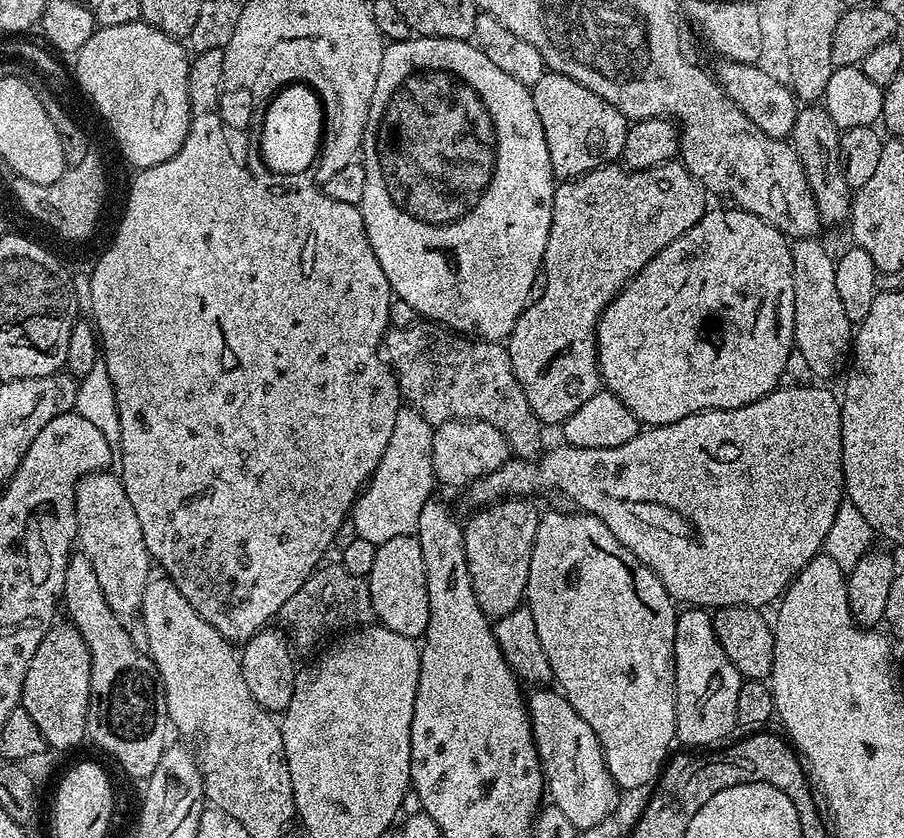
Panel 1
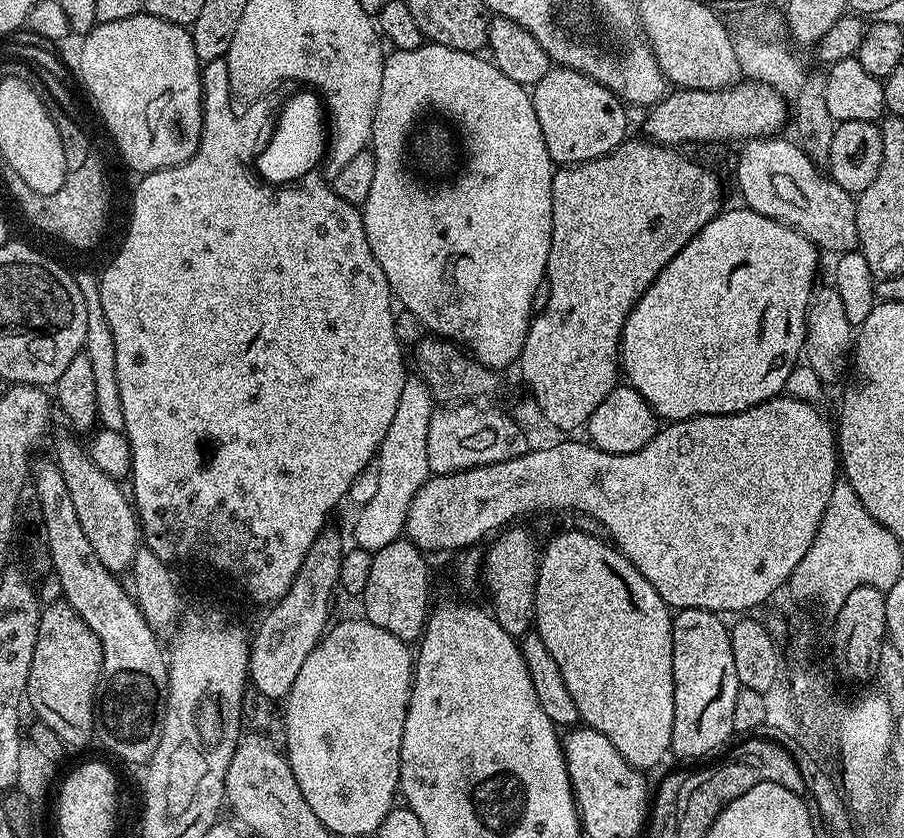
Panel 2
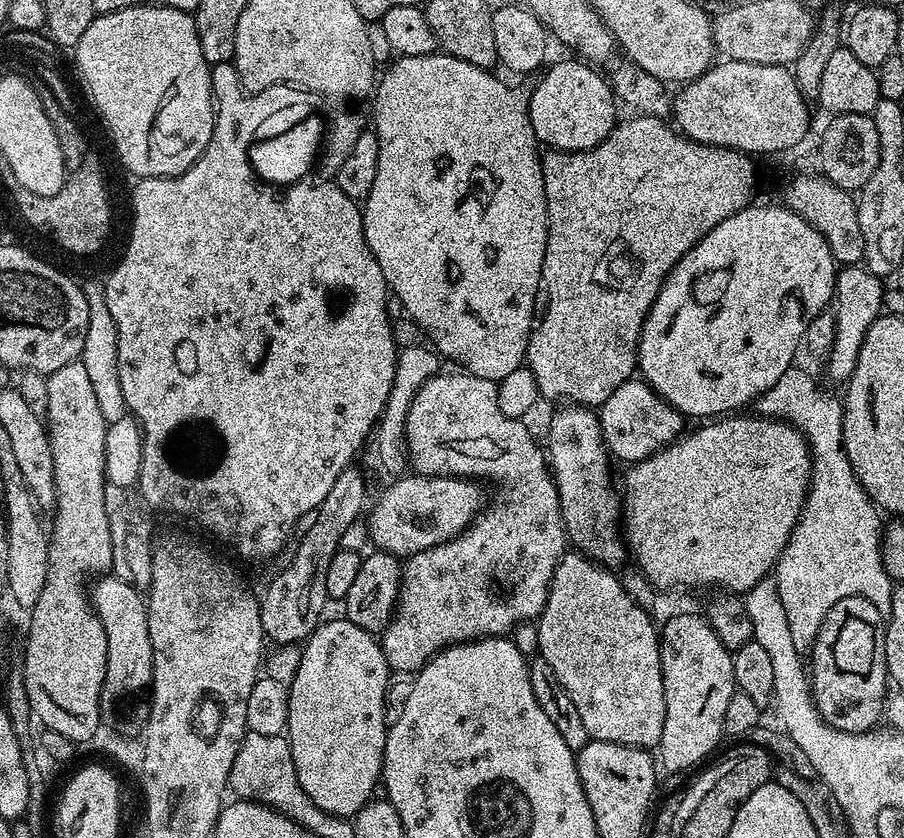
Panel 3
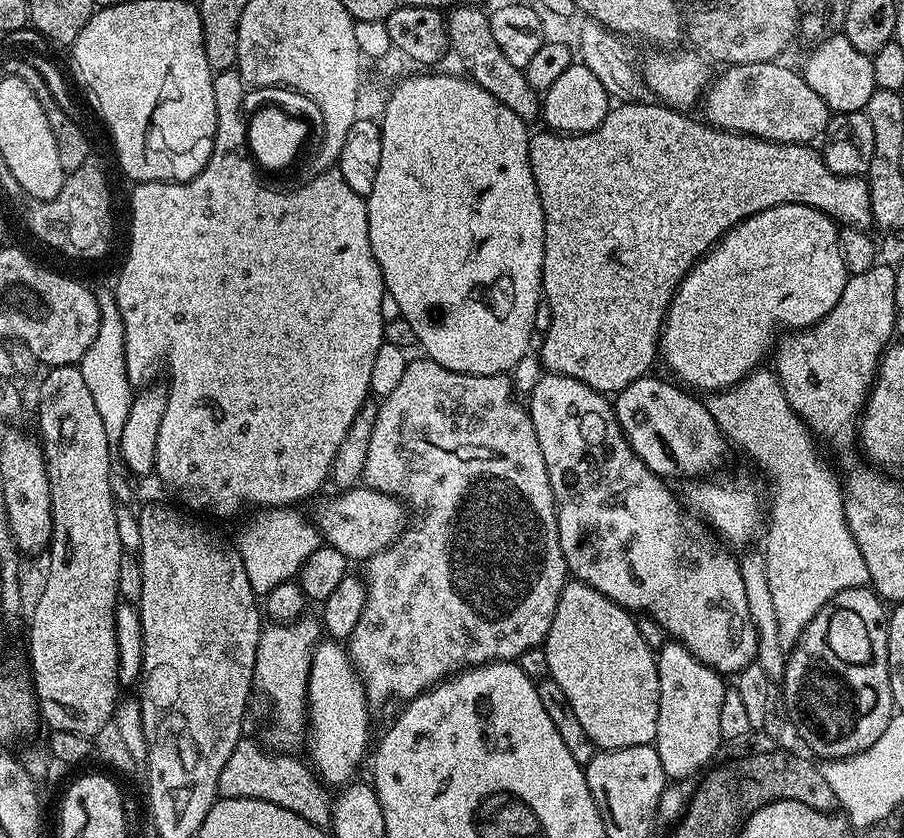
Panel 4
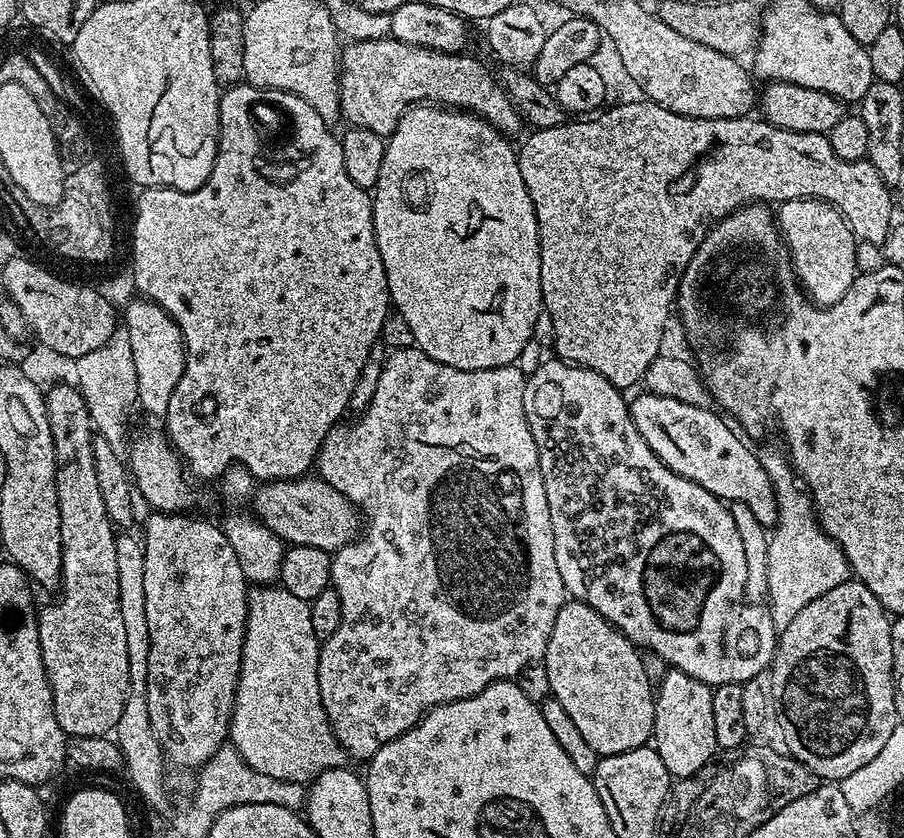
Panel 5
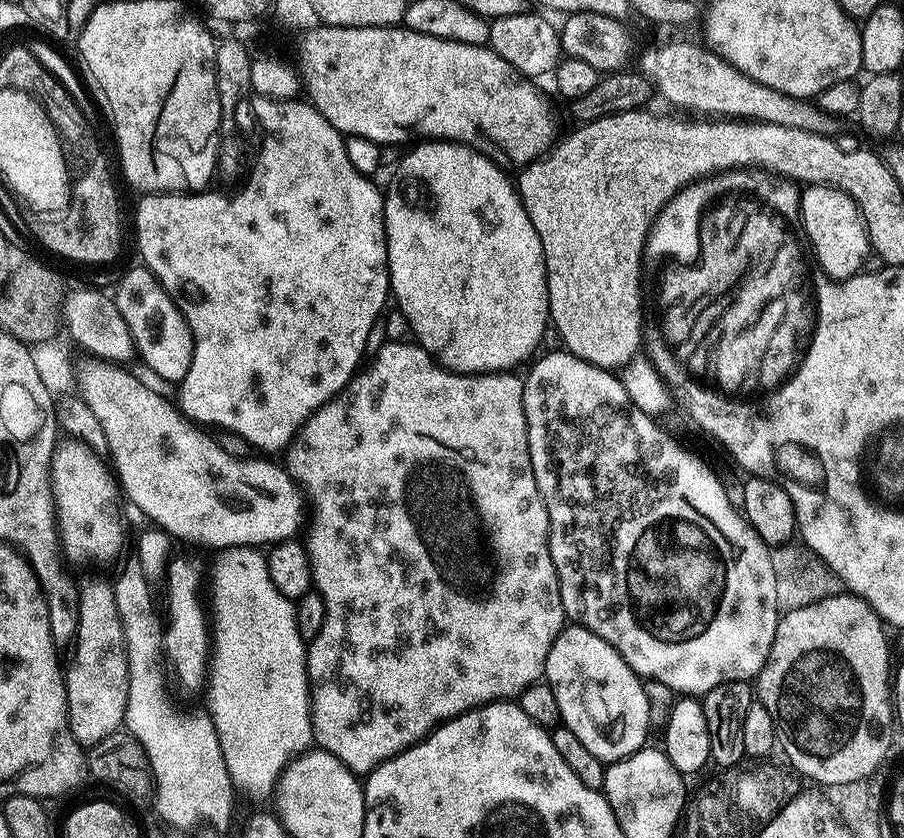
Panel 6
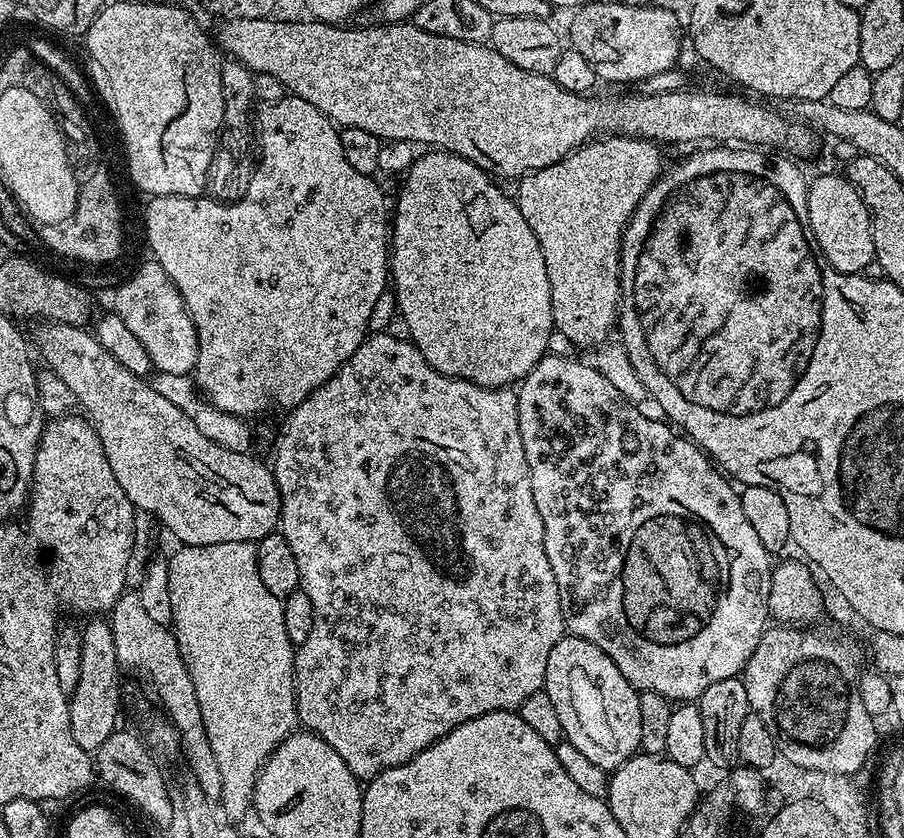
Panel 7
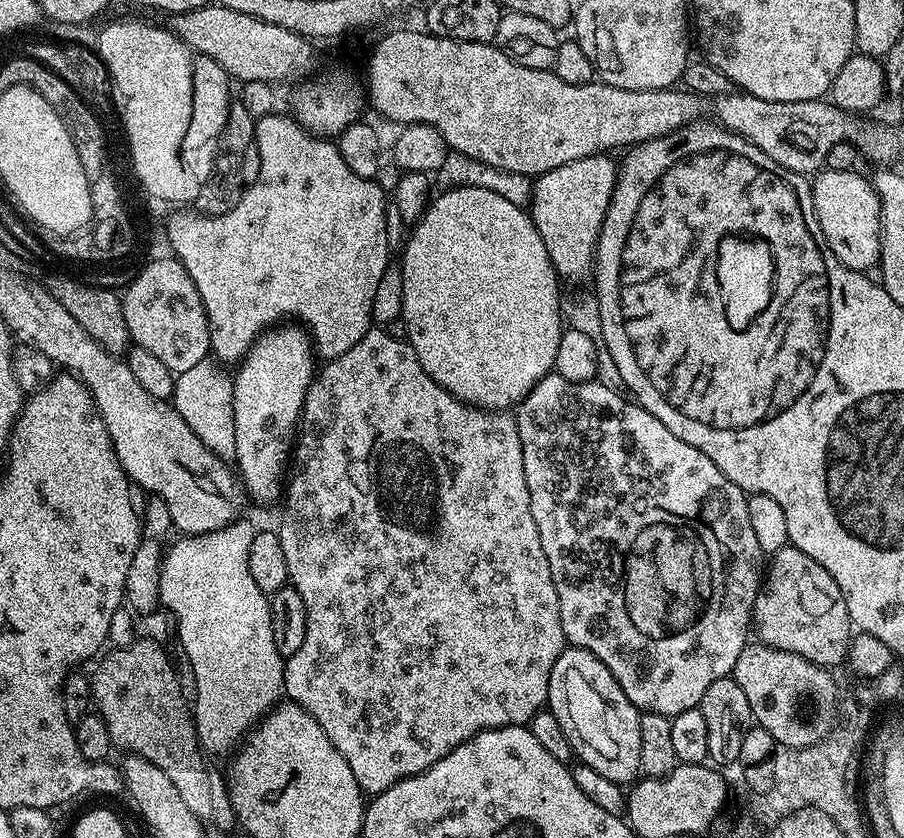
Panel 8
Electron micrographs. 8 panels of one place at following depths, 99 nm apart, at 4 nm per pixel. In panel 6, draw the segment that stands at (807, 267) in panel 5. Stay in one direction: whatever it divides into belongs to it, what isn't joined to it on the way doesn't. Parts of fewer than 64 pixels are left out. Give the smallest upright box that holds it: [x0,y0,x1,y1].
[799,184,869,281]

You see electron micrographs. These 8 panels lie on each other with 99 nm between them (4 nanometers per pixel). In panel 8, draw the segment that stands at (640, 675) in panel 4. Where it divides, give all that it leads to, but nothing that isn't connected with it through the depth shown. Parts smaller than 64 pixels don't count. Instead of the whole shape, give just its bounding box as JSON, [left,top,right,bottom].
[546,647,641,786]

